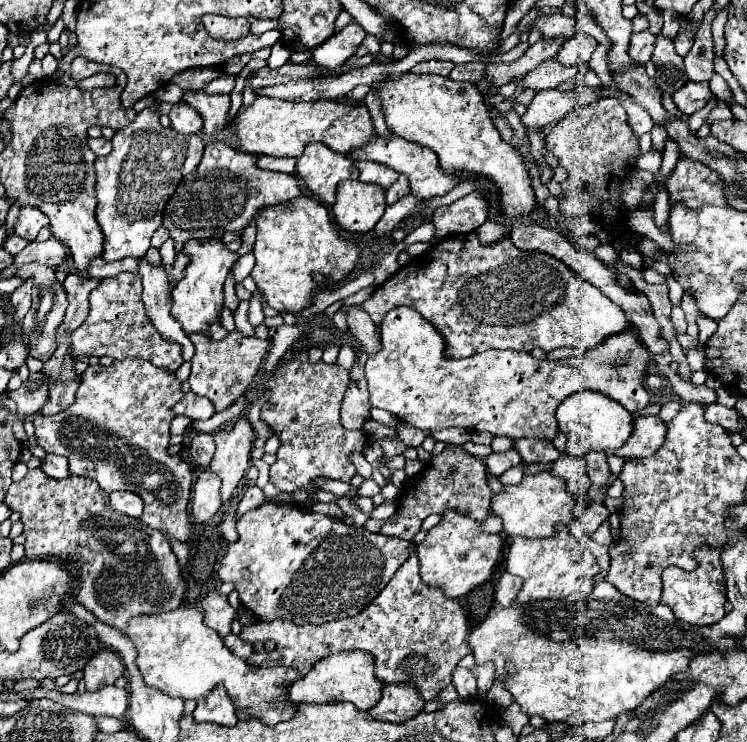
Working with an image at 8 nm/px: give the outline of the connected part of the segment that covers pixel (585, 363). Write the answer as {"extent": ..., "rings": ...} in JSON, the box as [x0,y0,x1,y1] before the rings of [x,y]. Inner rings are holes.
{"extent":[366,307,650,441],"rings":[[[396,307],[388,311],[380,325],[380,337],[384,349],[366,361],[366,379],[368,391],[372,397],[372,405],[384,411],[390,411],[400,421],[418,427],[418,429],[444,429],[444,427],[464,427],[470,431],[490,431],[492,435],[504,435],[510,439],[530,437],[554,441],[558,435],[556,423],[556,407],[572,393],[580,389],[590,389],[608,395],[618,401],[630,413],[644,411],[650,403],[650,391],[644,387],[644,379],[648,375],[650,351],[638,337],[636,327],[626,331],[624,335],[610,335],[604,339],[600,347],[592,347],[584,353],[584,357],[570,357],[564,361],[548,361],[534,359],[528,351],[484,351],[472,355],[468,359],[446,359],[444,357],[444,337],[420,317],[412,307]]]}

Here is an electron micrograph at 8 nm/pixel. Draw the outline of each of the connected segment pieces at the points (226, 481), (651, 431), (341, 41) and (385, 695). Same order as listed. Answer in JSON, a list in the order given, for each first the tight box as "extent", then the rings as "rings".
[{"extent":[208,419,254,503],"rings":[[[238,419],[234,429],[230,433],[220,430],[214,433],[216,453],[212,463],[208,465],[208,471],[216,473],[220,477],[222,487],[222,503],[228,503],[244,477],[246,469],[250,467],[250,451],[252,451],[254,433],[246,419]]]},{"extent":[612,417,666,459],"rings":[[[636,417],[632,437],[620,447],[618,451],[612,451],[624,459],[634,457],[648,457],[652,455],[662,443],[666,435],[666,423],[660,417]]]},{"extent":[312,20,366,69],"rings":[[[352,20],[340,33],[332,35],[332,39],[328,39],[326,43],[322,43],[320,47],[316,47],[312,51],[312,61],[320,67],[320,69],[338,69],[348,57],[352,57],[358,49],[358,45],[362,43],[366,32]]]},{"extent":[370,683,424,723],"rings":[[[390,683],[382,691],[382,699],[370,709],[370,715],[378,721],[404,723],[416,717],[424,709],[424,699],[412,683]]]}]

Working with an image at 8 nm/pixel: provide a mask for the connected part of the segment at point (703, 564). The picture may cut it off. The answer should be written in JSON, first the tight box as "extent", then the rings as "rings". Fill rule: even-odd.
{"extent":[662,545,726,625],"rings":[[[700,545],[696,547],[696,569],[684,571],[678,567],[668,567],[662,573],[662,603],[668,605],[676,619],[690,623],[690,625],[712,625],[724,617],[724,603],[726,603],[726,579],[720,563],[720,549]]]}

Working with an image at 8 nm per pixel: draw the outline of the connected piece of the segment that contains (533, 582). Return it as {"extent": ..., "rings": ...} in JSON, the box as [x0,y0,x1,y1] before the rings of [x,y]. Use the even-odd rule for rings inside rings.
{"extent":[506,527,600,605],"rings":[[[564,527],[554,537],[546,539],[526,539],[526,537],[512,539],[506,557],[506,571],[524,577],[524,585],[518,593],[518,603],[524,605],[530,601],[566,599],[568,595],[574,593],[588,597],[594,587],[592,577],[600,571],[600,567],[596,559],[590,555],[590,551],[576,541],[576,537],[570,533],[568,527]]]}

